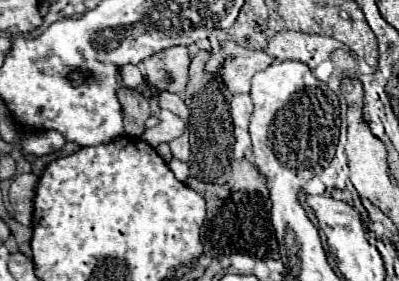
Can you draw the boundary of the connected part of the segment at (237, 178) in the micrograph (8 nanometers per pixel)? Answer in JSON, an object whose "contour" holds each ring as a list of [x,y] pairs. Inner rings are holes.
{"contour":[[[246,159],[232,163],[232,177],[226,185],[212,185],[194,177],[186,179],[186,185],[206,199],[206,219],[200,231],[204,247],[202,257],[246,253],[254,259],[278,259],[278,241],[270,225],[270,197],[266,183],[262,183],[260,171]]]}

